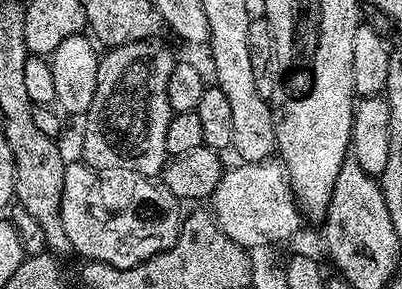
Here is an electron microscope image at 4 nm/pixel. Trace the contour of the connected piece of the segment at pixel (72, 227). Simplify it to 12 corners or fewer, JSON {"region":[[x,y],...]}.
{"region":[[130,169],[64,171],[86,261],[136,267],[178,242],[184,205]]}

